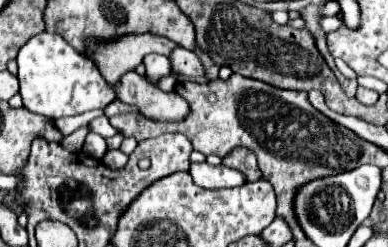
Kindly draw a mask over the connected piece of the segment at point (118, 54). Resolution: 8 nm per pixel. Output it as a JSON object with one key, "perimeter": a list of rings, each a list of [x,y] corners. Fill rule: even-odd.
{"perimeter":[[[139,34],[139,36],[123,36],[115,42],[107,44],[93,44],[89,48],[97,68],[101,70],[103,78],[109,84],[119,82],[119,78],[141,64],[145,54],[157,52],[171,56],[171,50],[175,50],[175,42],[163,36],[153,34]]]}

